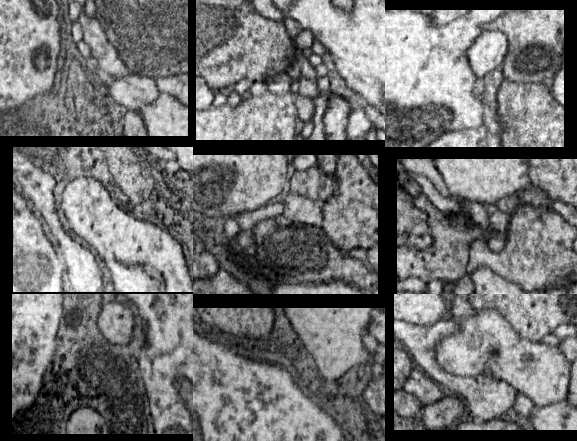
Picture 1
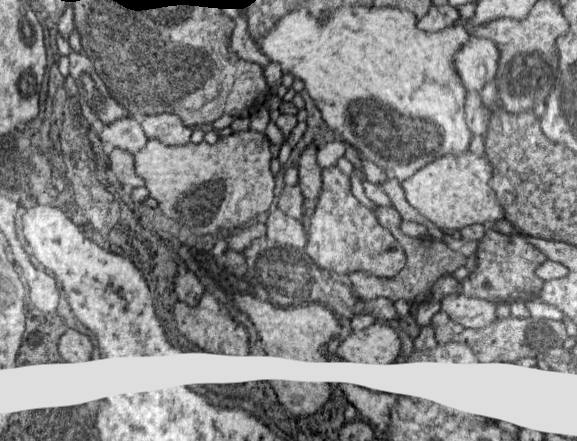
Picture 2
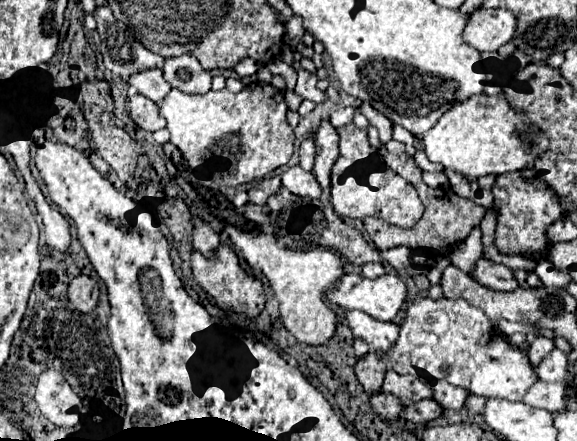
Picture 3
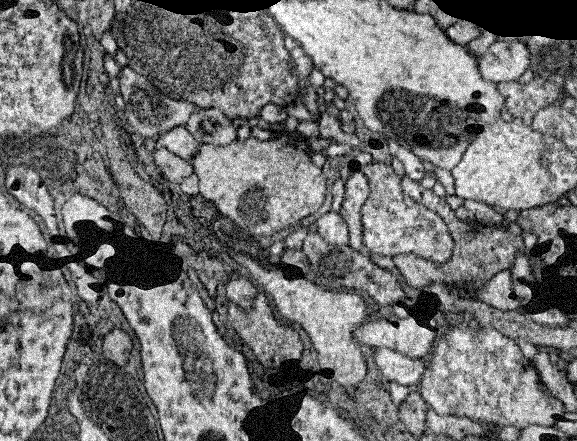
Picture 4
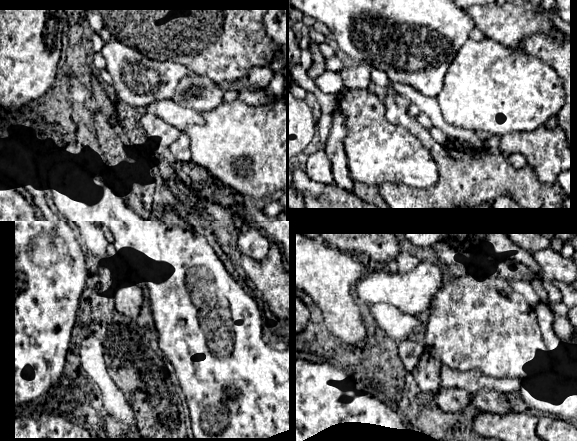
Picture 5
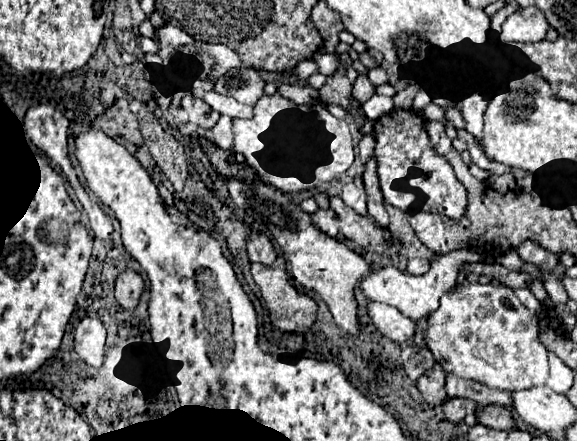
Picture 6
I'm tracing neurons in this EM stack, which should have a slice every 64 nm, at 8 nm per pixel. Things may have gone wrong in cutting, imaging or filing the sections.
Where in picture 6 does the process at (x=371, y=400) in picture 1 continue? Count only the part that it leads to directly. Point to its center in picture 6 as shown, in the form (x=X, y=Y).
(x=433, y=387)

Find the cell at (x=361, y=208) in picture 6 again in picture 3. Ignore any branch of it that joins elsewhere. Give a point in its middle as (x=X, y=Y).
(x=305, y=184)

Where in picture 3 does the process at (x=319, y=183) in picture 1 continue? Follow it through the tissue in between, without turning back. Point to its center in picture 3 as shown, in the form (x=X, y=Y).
(x=308, y=147)

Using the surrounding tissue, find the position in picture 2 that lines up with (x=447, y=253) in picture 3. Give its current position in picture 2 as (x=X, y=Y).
(x=431, y=299)

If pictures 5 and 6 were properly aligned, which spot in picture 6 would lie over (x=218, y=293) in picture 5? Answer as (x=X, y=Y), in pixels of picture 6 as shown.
(x=222, y=293)

